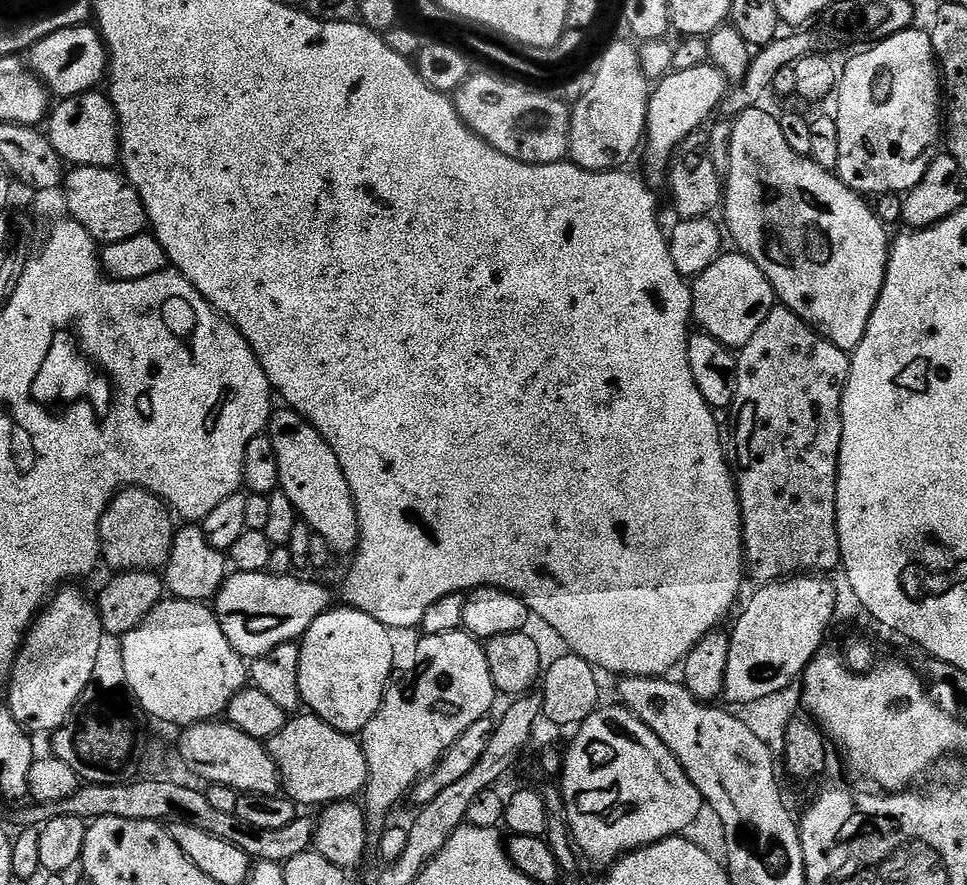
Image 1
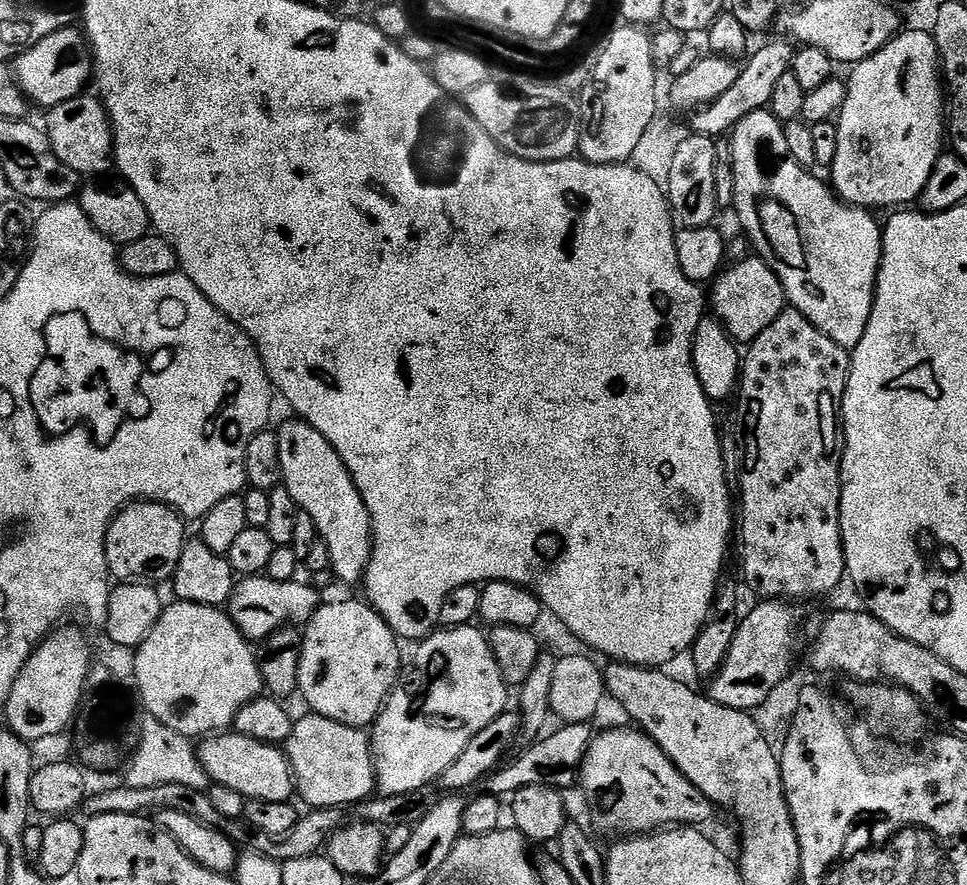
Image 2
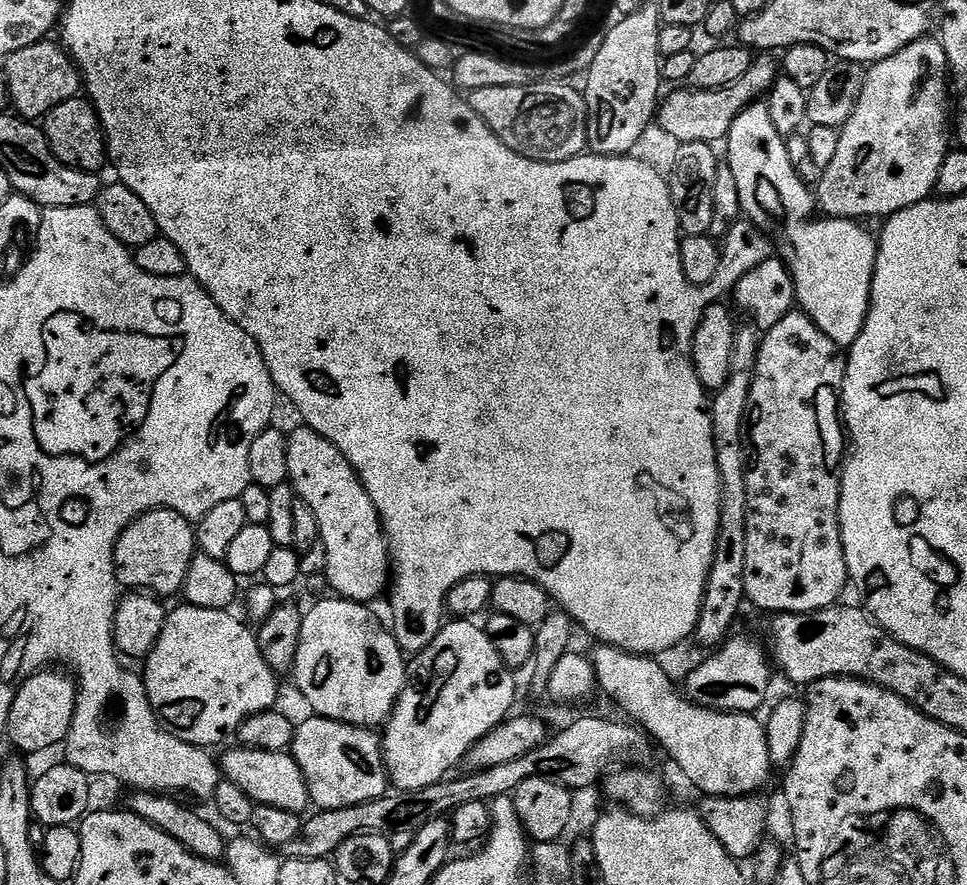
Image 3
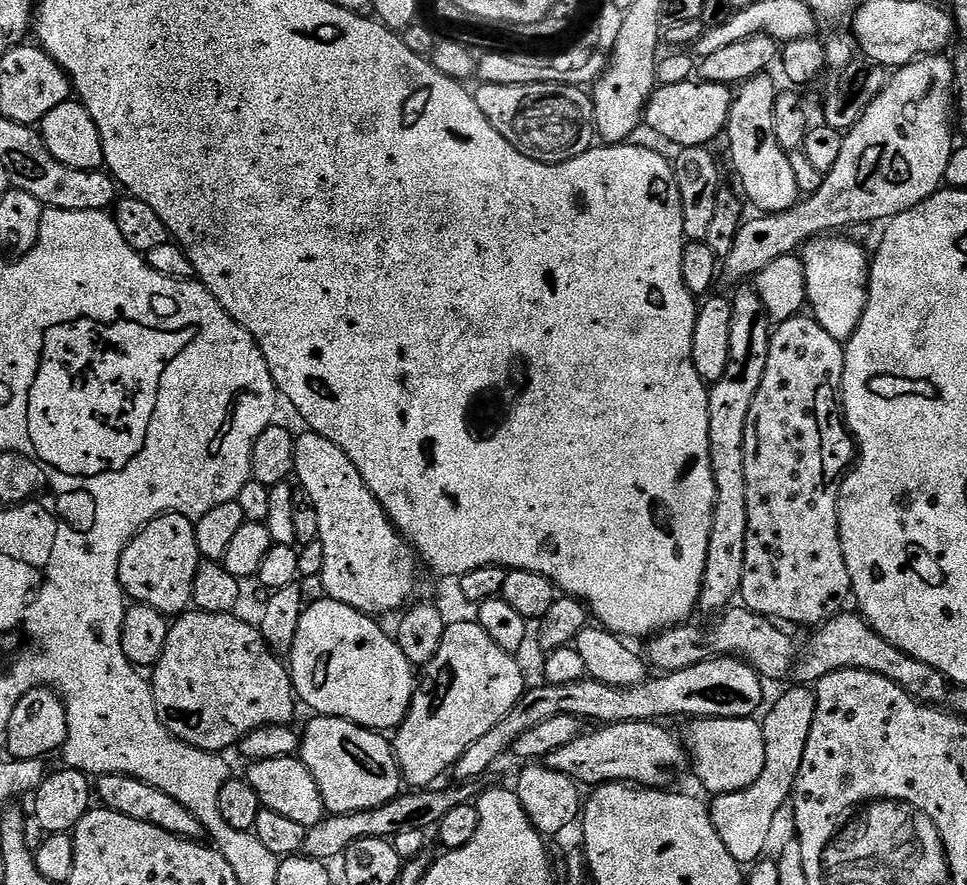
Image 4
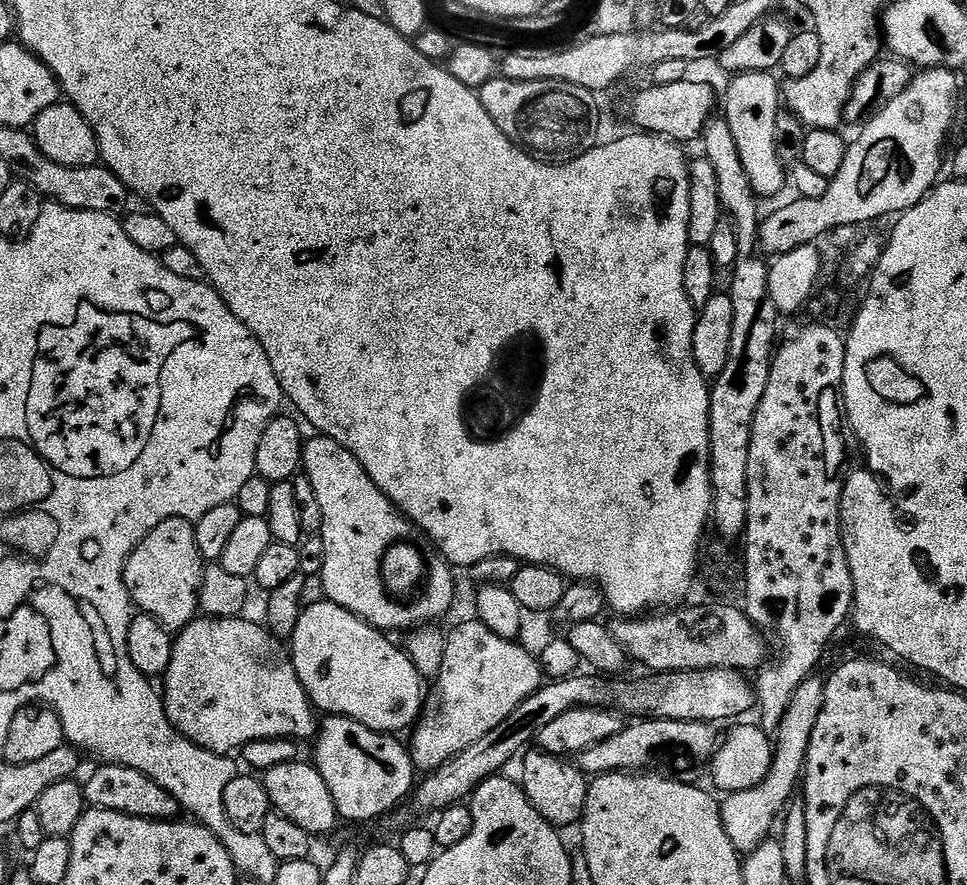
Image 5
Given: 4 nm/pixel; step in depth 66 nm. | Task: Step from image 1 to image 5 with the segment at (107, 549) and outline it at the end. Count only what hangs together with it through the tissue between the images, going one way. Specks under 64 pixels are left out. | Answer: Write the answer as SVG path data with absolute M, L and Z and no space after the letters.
M168 518L130 554L124 567L126 590L133 605L143 615L153 616L163 628L179 630L197 619L200 612L200 591L206 561L198 550L196 525L191 520Z

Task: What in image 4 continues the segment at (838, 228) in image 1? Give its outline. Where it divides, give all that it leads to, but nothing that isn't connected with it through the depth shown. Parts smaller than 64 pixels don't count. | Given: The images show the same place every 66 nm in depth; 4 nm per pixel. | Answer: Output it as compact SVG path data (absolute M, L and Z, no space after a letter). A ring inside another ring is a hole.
M768 74L752 76L739 85L740 93L735 93L726 129L732 168L740 179L739 191L760 214L784 212L798 202L794 170L788 161L788 153L778 146L778 138L774 138L774 102L778 85L770 77ZM817 238L809 240L802 249L806 274L807 303L812 319L819 322L830 338L846 342L858 330L868 301L869 253L864 253L852 240Z

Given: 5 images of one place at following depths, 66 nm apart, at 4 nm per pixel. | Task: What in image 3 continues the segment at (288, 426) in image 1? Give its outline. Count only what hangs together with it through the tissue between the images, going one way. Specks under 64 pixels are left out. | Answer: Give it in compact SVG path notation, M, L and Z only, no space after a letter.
M307 426L287 433L286 466L288 483L297 497L318 518L320 543L326 546L328 587L337 597L357 602L372 602L375 596L385 595L390 582L390 549L380 524L378 510L366 494L366 486L350 462L322 434Z

